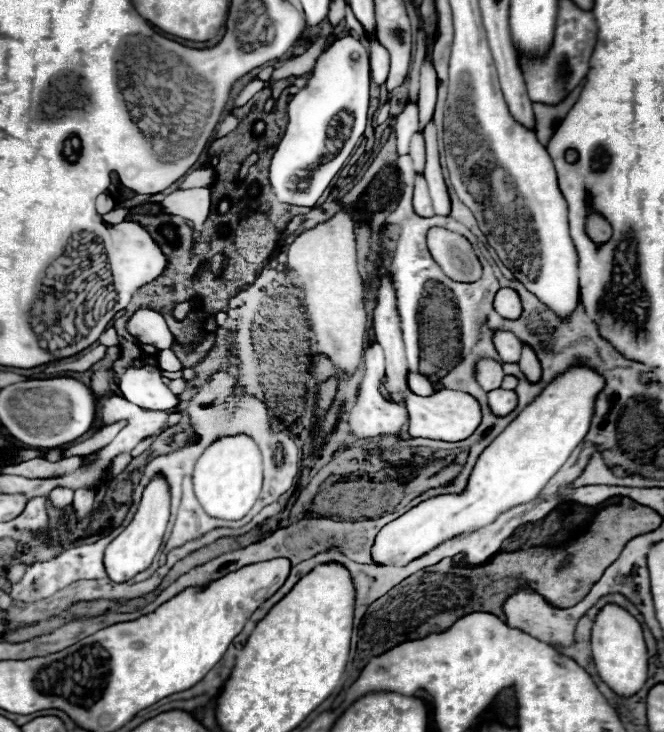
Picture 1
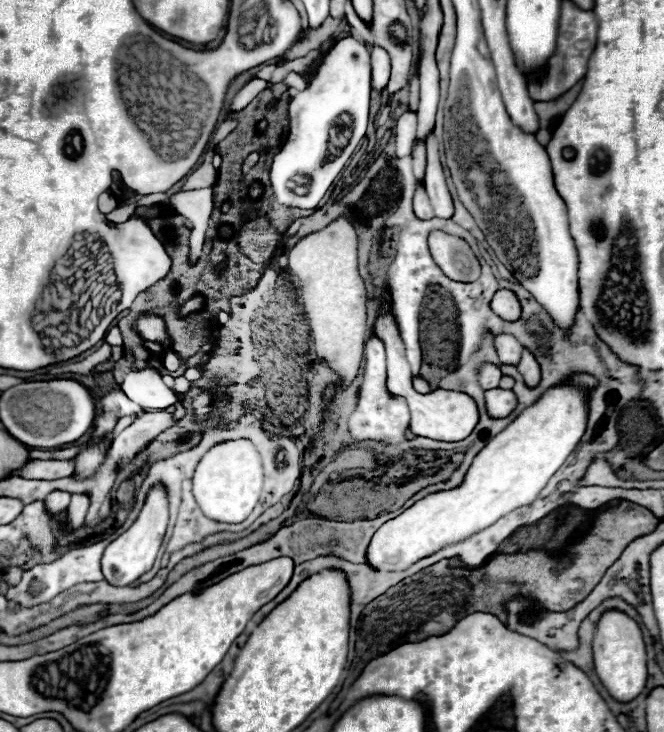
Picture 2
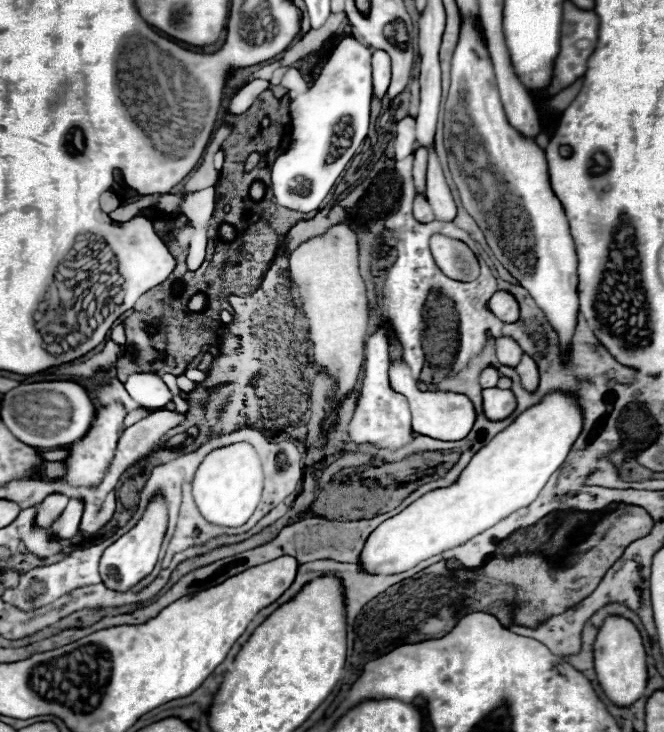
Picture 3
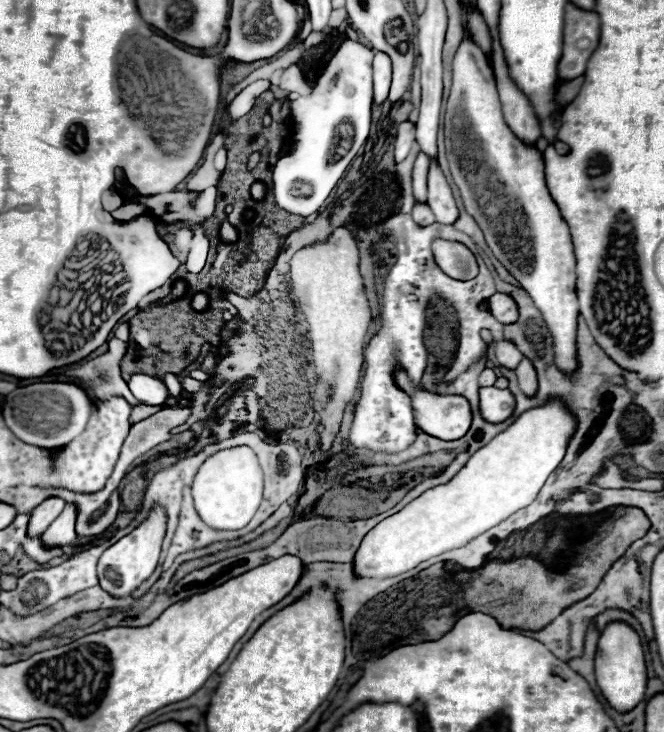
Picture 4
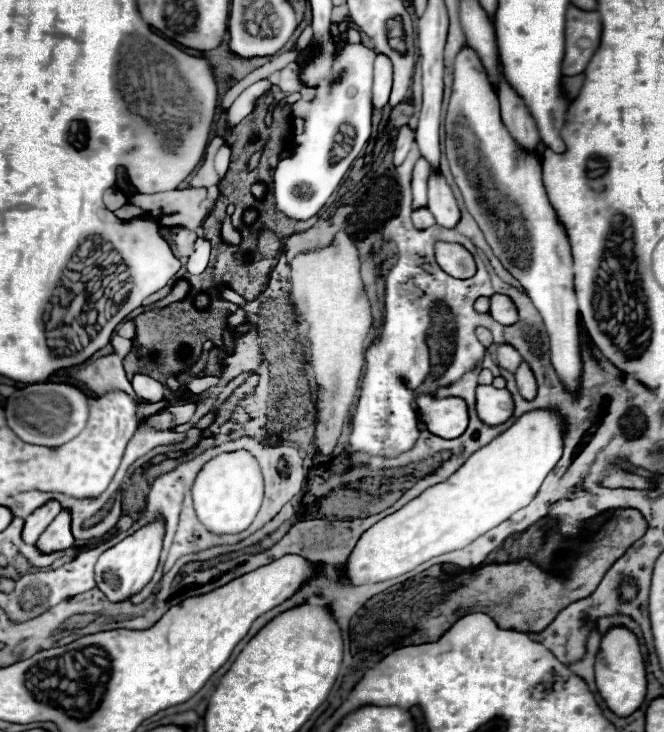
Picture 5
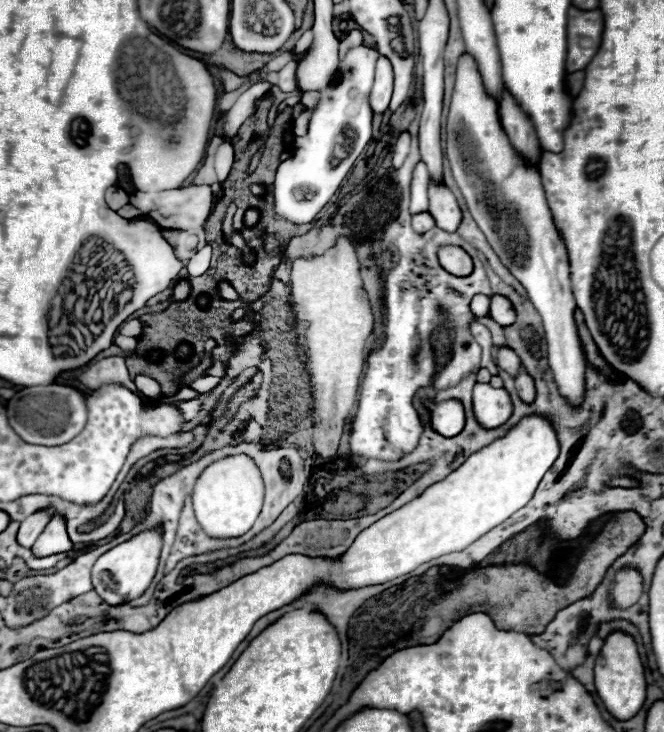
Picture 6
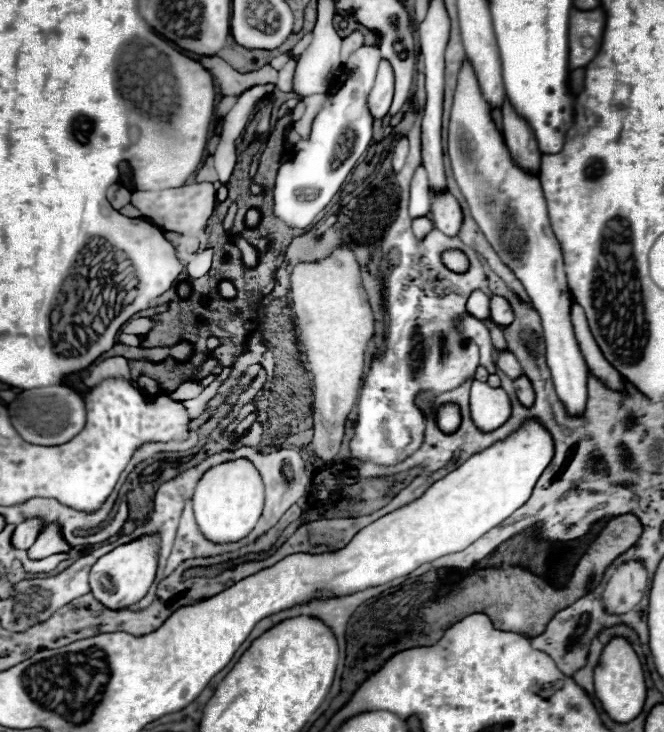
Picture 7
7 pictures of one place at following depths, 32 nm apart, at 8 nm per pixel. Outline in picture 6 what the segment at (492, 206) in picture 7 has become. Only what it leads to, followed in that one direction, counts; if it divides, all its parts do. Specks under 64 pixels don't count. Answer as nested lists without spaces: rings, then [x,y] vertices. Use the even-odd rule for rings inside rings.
[[[464,52],[456,64],[456,84],[446,122],[446,156],[472,218],[502,264],[520,280],[530,302],[542,316],[548,340],[548,362],[560,394],[572,404],[580,404],[584,398],[586,364],[574,322],[576,300],[570,282],[568,252],[552,220],[540,170],[516,156],[508,134],[502,130],[498,102],[488,96],[478,64],[468,52]]]

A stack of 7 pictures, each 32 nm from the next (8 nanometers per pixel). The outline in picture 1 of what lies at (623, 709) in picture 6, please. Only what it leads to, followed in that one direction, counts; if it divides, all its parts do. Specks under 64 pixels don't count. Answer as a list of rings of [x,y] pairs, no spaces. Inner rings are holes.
[[[606,604],[594,618],[592,624],[592,660],[598,668],[600,678],[620,696],[636,694],[646,682],[648,670],[648,652],[644,642],[644,632],[640,622],[622,606]]]

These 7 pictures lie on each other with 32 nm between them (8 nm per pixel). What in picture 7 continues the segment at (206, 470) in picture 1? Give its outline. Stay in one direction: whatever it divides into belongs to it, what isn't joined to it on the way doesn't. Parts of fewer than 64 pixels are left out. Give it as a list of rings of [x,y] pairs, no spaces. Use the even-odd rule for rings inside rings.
[[[246,458],[216,464],[198,480],[192,504],[196,522],[206,538],[214,542],[240,540],[256,526],[264,508],[264,484],[260,472]]]

